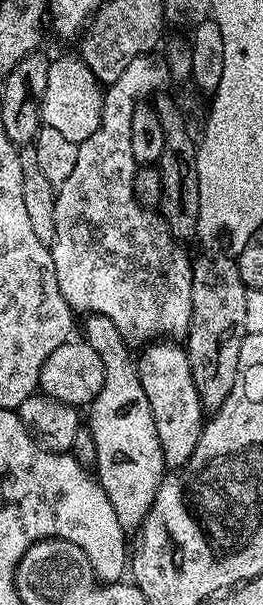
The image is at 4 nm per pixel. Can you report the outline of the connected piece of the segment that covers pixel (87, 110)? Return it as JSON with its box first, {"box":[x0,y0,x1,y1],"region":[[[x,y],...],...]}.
{"box":[40,54,103,144],"region":[[[77,54],[55,58],[48,69],[48,83],[40,104],[43,124],[57,129],[62,136],[68,137],[68,141],[80,144],[96,131],[102,120],[103,94],[103,84]]]}

